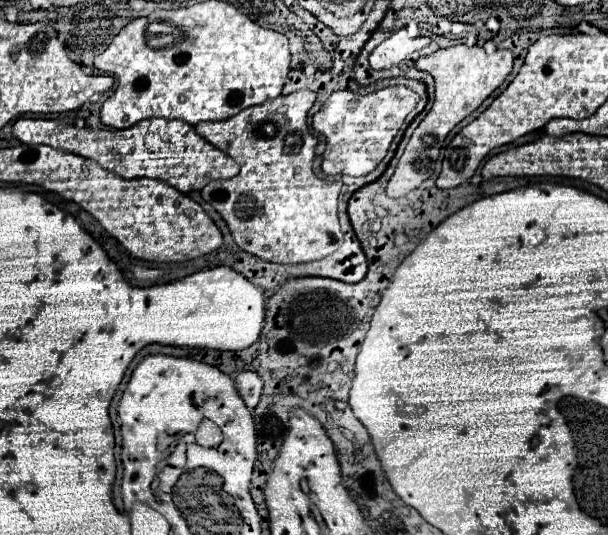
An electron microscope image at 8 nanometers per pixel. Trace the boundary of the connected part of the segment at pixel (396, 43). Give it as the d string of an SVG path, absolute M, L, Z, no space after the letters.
M403 30L393 32L389 38L385 38L369 56L369 64L373 70L381 70L381 68L391 68L401 64L409 54L421 50L423 46L429 46L431 38L419 36L419 38L411 38L407 36Z

